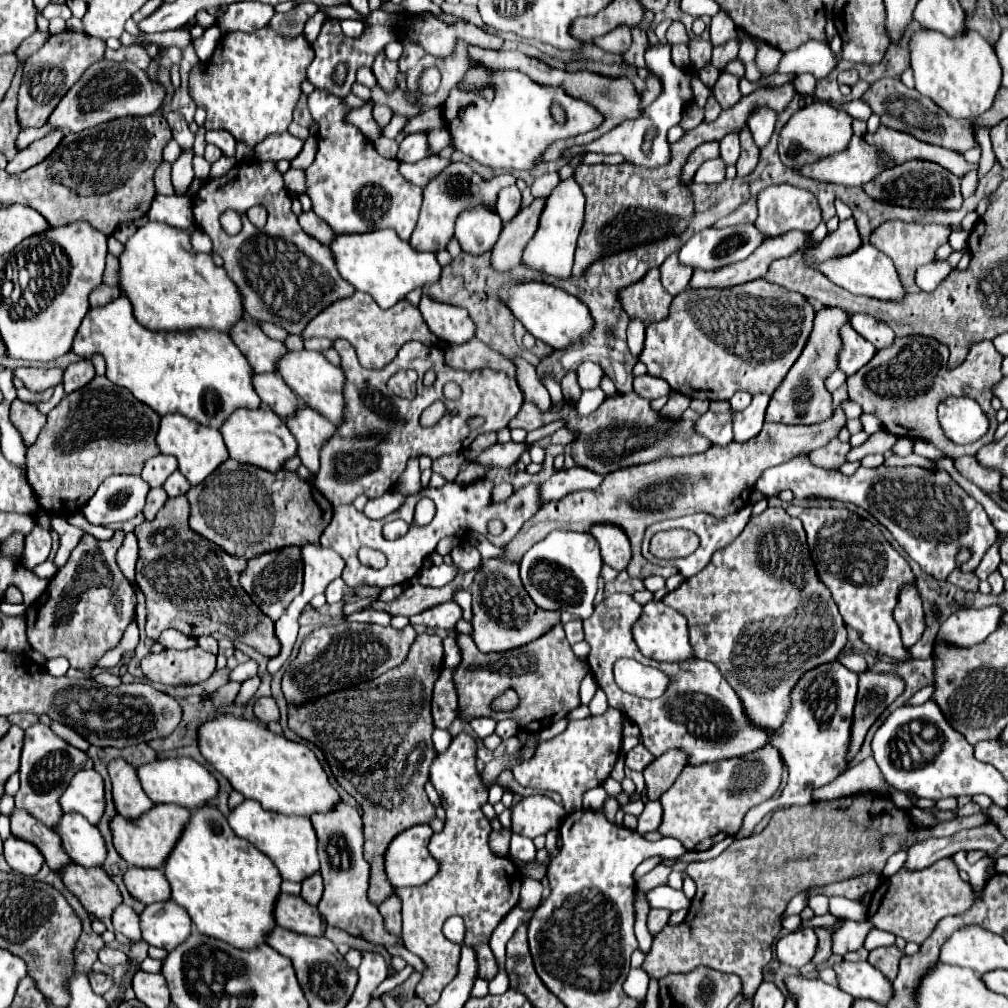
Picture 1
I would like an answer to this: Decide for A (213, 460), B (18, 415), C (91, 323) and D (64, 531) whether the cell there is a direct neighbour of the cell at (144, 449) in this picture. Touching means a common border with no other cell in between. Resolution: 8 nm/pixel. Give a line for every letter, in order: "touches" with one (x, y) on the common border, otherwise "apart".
A: touches (156, 434)
B: touches (39, 432)
C: touches (133, 395)
D: touches (59, 515)

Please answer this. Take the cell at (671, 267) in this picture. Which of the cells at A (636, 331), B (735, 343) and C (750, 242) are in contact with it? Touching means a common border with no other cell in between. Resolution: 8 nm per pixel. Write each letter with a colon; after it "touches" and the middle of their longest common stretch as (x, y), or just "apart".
A: apart
B: touches (680, 290)
C: touches (681, 262)

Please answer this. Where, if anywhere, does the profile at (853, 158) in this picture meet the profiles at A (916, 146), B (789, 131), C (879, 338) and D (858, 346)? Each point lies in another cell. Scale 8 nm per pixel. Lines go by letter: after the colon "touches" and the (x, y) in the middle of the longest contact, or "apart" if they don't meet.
A: touches (876, 147)
B: touches (826, 155)
C: apart
D: apart

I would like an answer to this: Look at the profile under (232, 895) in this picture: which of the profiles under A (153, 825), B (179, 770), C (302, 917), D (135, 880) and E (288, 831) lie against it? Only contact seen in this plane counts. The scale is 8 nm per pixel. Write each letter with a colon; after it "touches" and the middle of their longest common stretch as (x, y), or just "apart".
A: touches (177, 839)
B: touches (200, 806)
C: touches (274, 909)
D: touches (167, 882)
E: touches (255, 847)

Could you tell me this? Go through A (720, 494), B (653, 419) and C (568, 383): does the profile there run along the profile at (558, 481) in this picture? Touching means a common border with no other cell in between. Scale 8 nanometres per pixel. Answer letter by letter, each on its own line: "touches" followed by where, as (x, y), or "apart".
A: touches (575, 490)
B: touches (589, 469)
C: apart

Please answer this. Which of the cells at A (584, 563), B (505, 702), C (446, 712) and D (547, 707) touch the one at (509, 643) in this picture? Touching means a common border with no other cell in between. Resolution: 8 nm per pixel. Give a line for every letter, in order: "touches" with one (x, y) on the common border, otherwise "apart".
A: touches (526, 590)
B: apart
C: apart
D: touches (510, 648)

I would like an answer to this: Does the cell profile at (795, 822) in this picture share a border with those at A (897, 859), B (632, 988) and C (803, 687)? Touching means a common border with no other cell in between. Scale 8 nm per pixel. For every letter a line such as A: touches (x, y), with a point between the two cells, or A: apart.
A: touches (890, 856)
B: touches (645, 972)
C: touches (797, 805)

